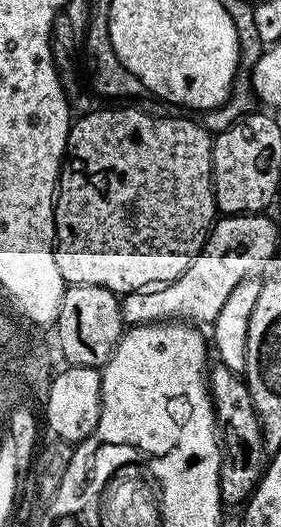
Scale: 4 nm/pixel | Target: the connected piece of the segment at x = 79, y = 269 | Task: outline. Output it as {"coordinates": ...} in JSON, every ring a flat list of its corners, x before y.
{"coordinates":[[93,108,84,116,77,116,68,131,68,148,60,167,60,179,56,191,56,262,62,279,68,285,93,285,106,287,111,293,123,295,147,290,161,283,178,281,200,253,208,231,218,217,216,192,212,189,212,142,213,134,204,130,199,120,187,121,184,117,151,117,140,109]]}

